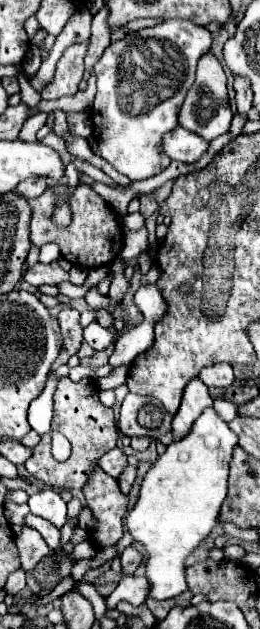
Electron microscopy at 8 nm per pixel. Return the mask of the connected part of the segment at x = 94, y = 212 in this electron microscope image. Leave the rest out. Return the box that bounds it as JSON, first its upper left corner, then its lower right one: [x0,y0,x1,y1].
[30,188,122,268]

